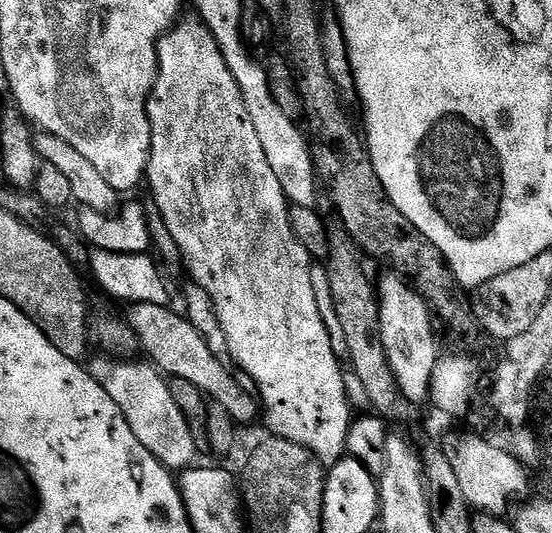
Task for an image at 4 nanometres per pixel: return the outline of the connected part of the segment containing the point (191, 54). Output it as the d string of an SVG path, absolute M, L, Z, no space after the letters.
M180 21L171 27L155 47L159 57L159 71L155 73L155 83L151 94L147 97L147 115L151 129L151 155L147 161L145 175L146 185L151 185L151 198L171 233L177 249L183 253L187 261L187 270L191 273L190 281L199 285L212 297L216 309L220 329L225 332L228 340L228 351L236 367L243 369L255 381L259 389L258 401L261 403L262 413L267 413L267 426L272 435L284 438L293 444L299 444L310 454L315 455L324 464L334 464L347 454L347 433L353 421L353 411L347 402L344 367L339 367L340 355L333 352L330 344L330 334L327 326L318 312L317 298L313 294L313 285L310 279L313 259L305 252L305 248L297 240L289 220L289 203L283 194L281 184L277 184L277 176L273 176L273 168L269 168L269 160L265 160L265 150L257 140L257 131L253 128L253 120L249 120L249 112L245 112L245 100L241 100L241 88L237 88L237 80L233 80L233 72L225 64L225 56L217 48L217 40L207 31L202 21Z

